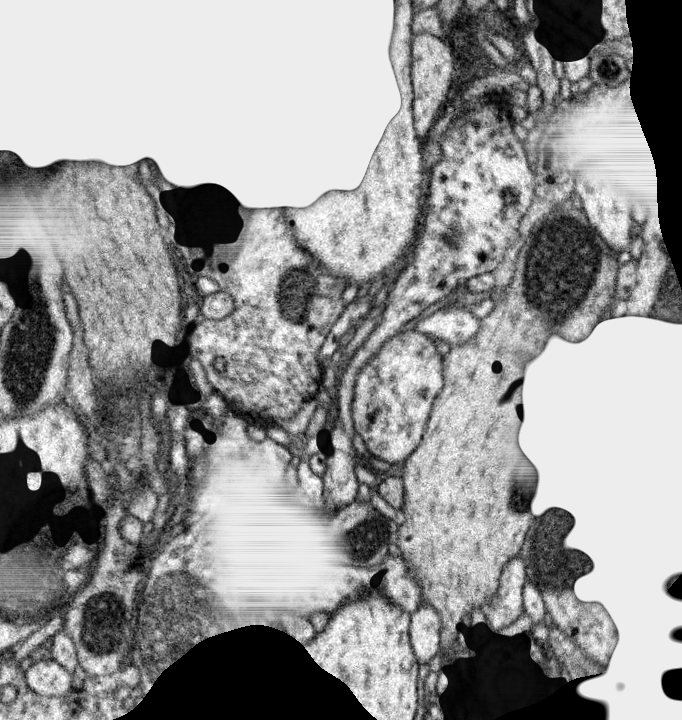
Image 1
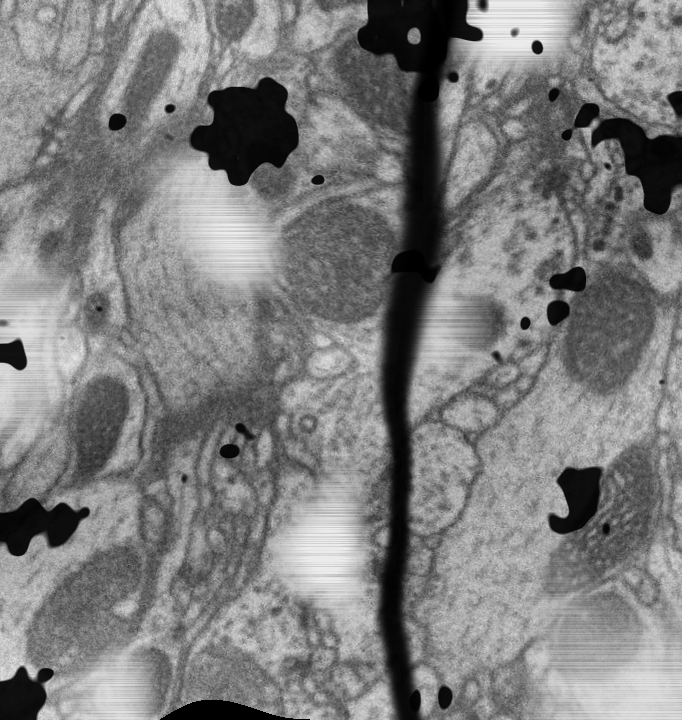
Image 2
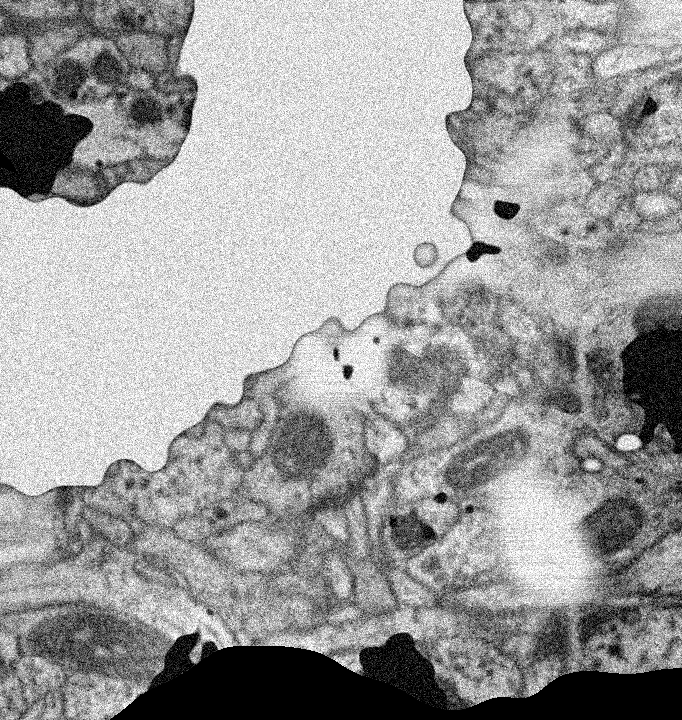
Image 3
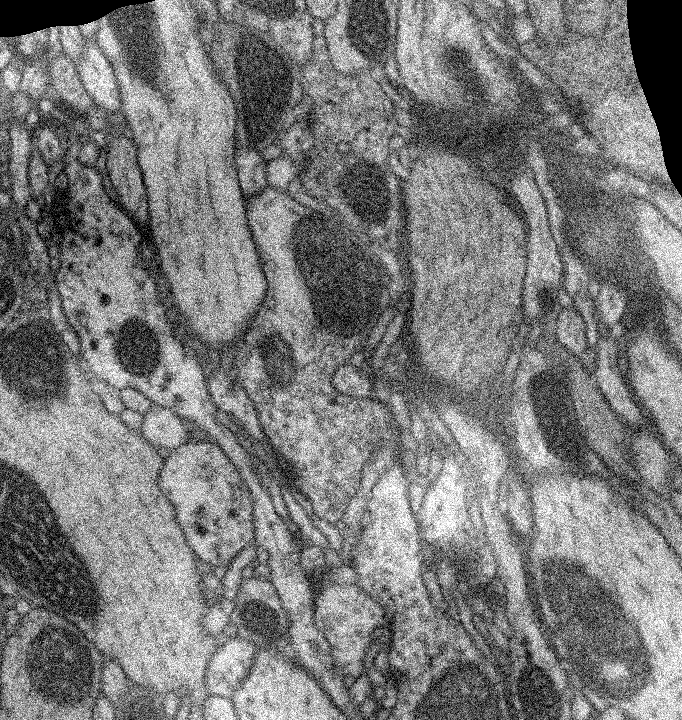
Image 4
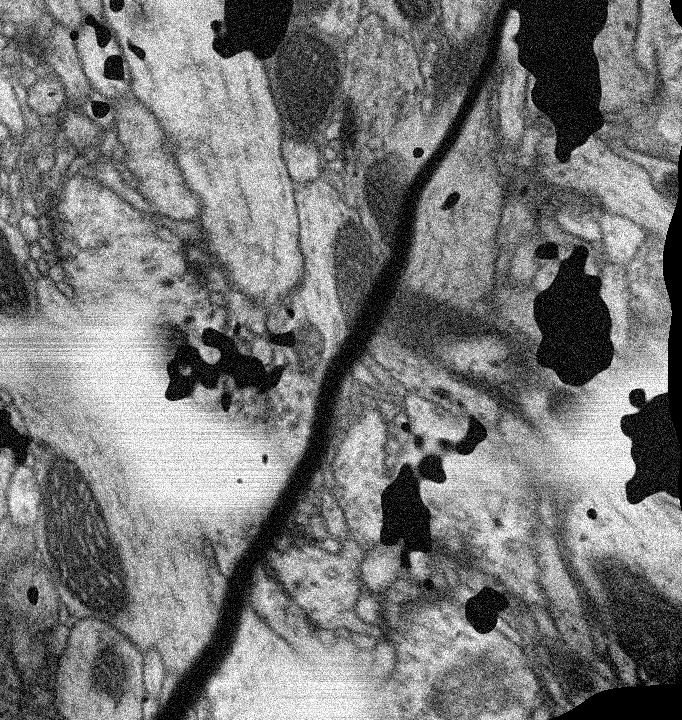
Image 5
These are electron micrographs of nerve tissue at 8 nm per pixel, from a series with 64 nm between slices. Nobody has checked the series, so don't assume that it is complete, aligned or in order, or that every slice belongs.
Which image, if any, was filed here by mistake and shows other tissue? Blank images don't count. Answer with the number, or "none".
3

